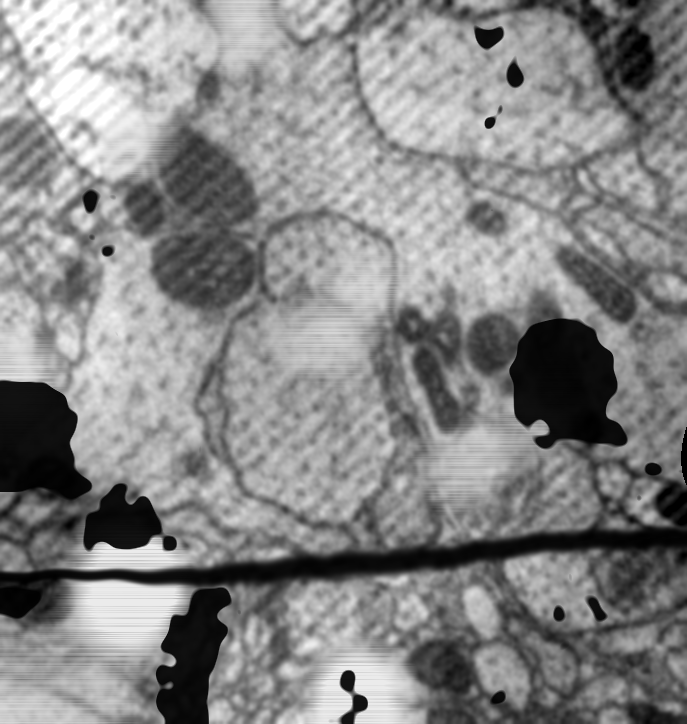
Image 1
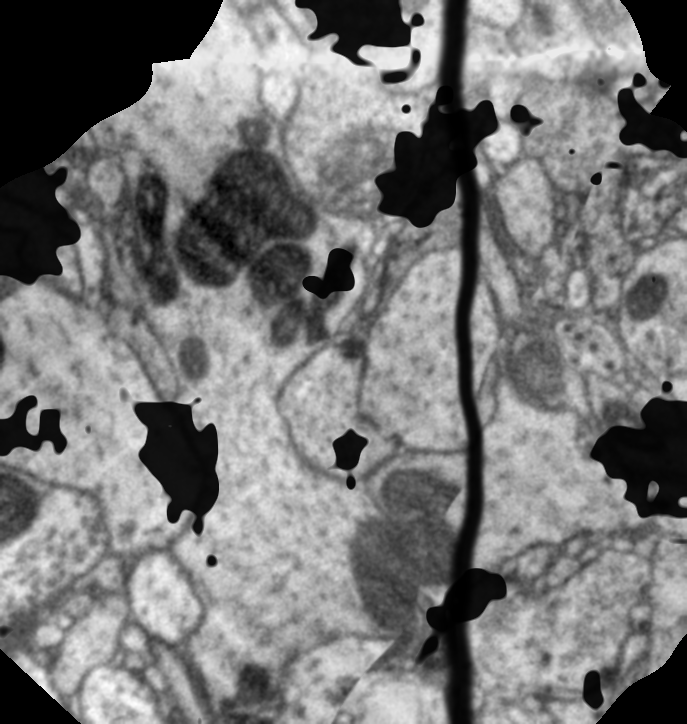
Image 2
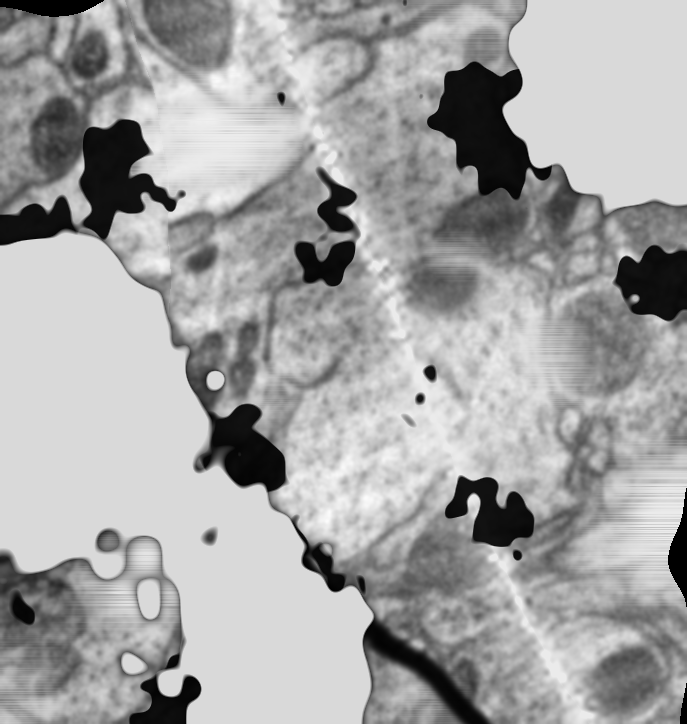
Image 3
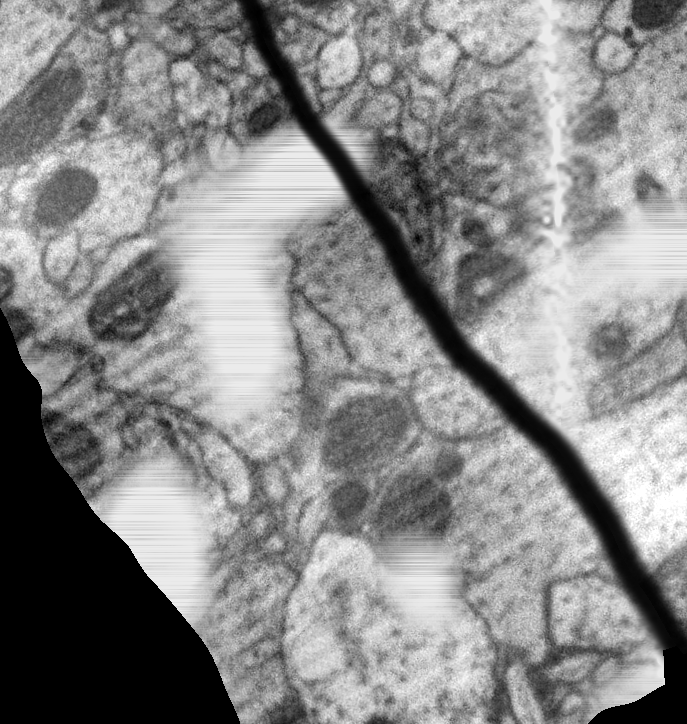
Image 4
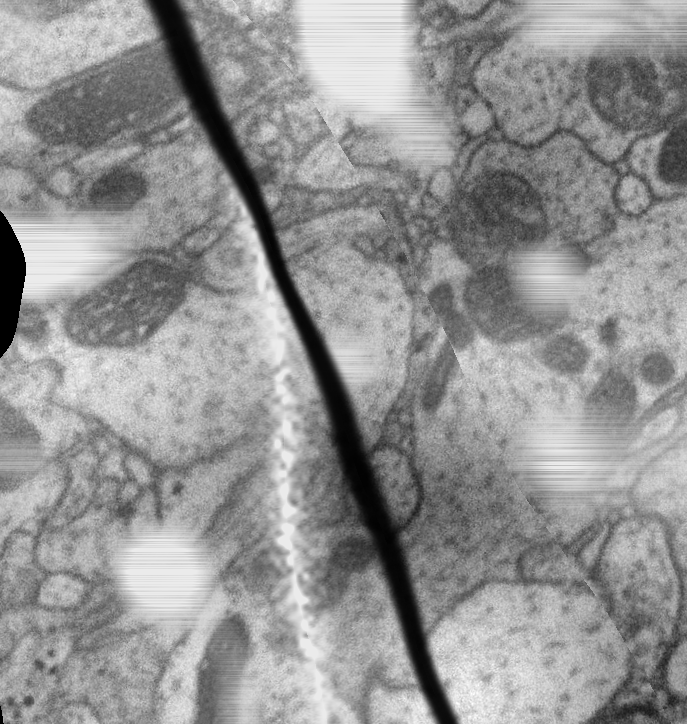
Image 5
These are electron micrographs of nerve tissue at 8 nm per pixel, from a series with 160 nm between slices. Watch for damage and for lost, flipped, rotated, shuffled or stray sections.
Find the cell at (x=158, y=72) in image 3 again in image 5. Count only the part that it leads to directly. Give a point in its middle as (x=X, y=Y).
(x=502, y=681)

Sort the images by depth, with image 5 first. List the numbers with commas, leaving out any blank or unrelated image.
5, 4, 1, 2, 3

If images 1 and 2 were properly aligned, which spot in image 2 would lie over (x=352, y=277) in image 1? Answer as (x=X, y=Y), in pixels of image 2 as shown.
(x=327, y=399)

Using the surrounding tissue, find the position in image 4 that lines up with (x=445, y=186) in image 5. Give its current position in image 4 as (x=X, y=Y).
(x=435, y=129)

